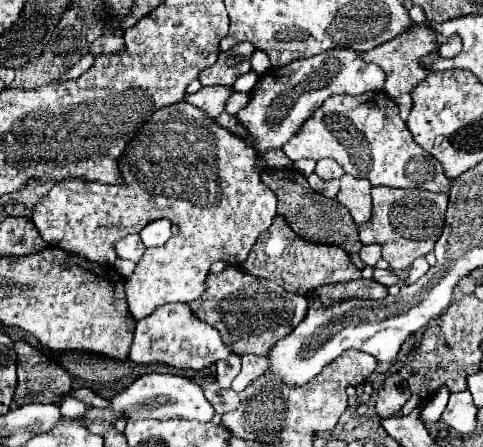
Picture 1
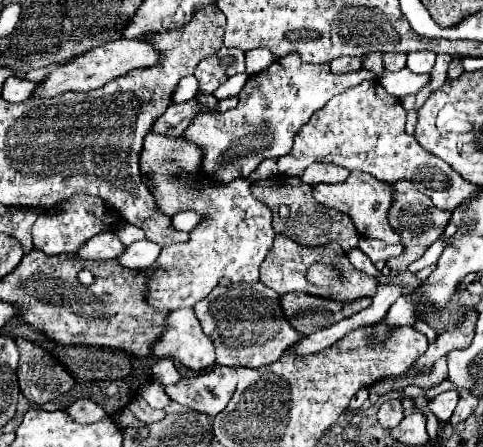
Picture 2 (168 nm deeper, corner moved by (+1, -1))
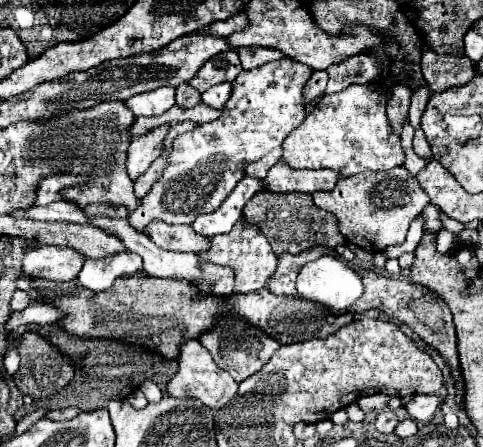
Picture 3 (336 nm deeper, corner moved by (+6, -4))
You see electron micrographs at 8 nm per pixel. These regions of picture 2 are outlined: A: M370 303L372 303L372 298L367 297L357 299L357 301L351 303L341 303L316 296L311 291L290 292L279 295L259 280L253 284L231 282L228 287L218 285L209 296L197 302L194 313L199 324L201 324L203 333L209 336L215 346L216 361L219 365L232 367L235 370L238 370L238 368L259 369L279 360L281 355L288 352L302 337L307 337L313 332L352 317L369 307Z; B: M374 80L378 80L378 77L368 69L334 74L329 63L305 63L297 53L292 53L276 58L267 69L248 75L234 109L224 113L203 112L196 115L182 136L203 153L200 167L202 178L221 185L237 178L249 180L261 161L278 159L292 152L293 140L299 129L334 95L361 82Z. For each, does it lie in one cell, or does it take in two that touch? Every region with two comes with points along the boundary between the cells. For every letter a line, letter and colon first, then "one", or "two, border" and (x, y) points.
A: two, border (279, 295), (278, 300), (284, 318), (302, 336)
B: one

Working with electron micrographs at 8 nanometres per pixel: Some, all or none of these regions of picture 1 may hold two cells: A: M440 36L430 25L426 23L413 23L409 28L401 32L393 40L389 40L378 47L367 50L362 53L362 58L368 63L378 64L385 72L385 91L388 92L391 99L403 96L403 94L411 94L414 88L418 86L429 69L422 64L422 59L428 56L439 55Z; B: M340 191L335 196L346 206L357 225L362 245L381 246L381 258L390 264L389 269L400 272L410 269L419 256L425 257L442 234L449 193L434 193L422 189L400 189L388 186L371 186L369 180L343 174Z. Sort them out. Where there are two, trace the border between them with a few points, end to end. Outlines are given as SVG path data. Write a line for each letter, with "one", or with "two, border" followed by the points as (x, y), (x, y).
A: one
B: two, border (372, 186), (370, 188), (370, 218), (357, 225)

